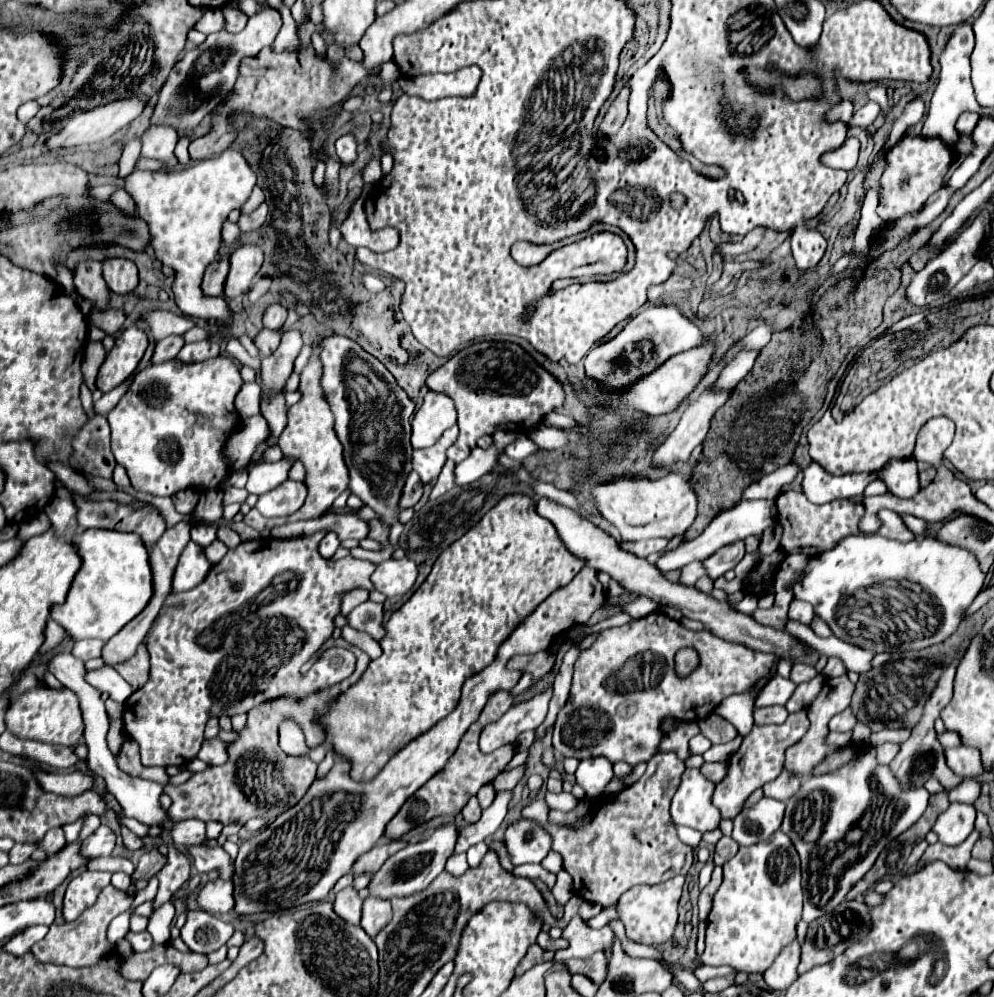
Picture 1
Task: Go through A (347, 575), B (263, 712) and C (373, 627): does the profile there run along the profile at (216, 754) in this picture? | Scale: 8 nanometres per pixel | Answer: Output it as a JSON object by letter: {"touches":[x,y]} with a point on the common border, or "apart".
{"A":{"touches":[200,747]},"B":{"touches":[226,758]},"C":"apart"}

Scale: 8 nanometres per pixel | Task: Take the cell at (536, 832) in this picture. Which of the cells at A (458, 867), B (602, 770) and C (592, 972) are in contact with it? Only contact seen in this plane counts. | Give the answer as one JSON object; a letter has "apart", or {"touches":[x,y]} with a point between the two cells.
{"A":"apart","B":"apart","C":"apart"}

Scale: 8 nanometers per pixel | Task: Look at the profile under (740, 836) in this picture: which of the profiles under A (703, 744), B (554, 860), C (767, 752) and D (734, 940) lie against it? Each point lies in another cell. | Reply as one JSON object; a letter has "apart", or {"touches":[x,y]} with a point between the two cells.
{"A":"apart","B":"apart","C":{"touches":[737,813]},"D":{"touches":[762,840]}}

